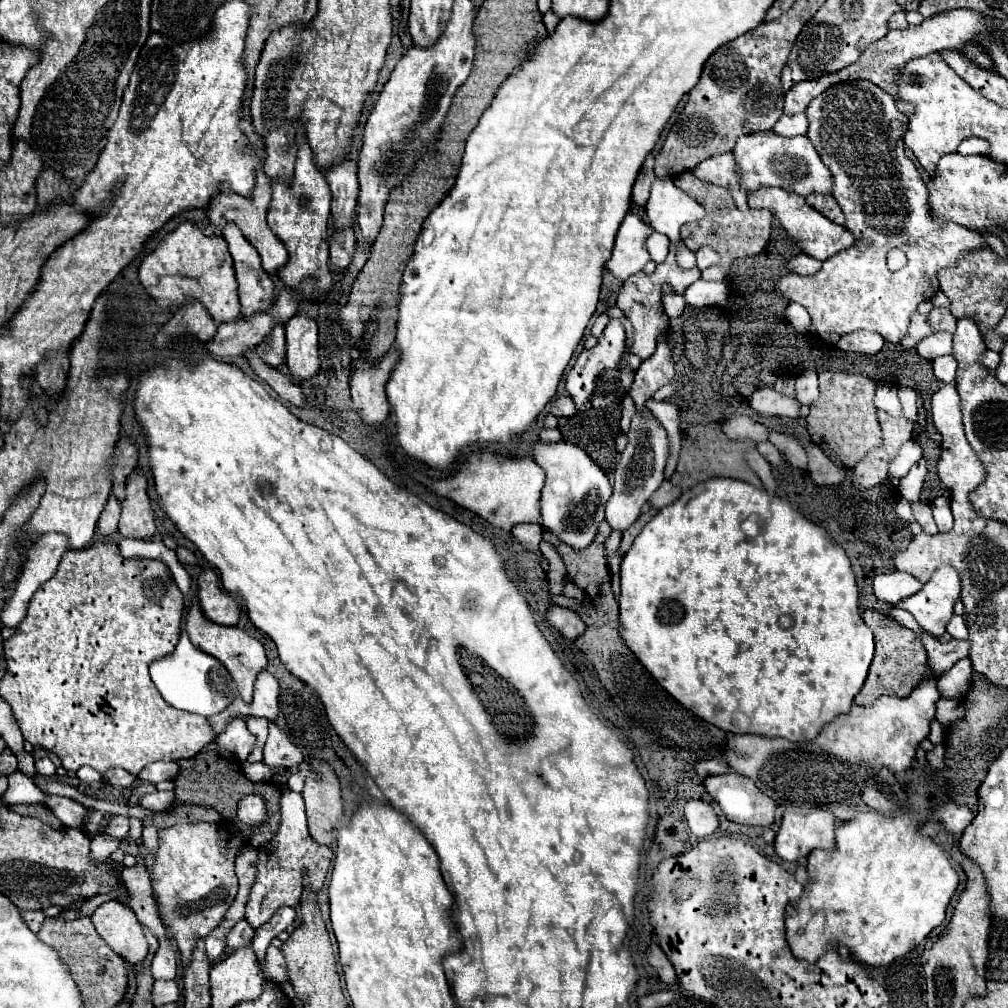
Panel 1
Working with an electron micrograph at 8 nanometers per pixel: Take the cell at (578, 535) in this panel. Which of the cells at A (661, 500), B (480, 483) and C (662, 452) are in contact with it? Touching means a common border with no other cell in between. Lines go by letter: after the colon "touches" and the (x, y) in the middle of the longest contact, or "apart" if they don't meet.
A: apart
B: touches (542, 487)
C: touches (607, 502)

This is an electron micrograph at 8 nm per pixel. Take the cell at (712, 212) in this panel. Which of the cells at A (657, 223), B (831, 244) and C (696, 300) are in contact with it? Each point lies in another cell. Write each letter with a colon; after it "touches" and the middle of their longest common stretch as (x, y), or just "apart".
A: touches (692, 221)
B: touches (764, 208)
C: touches (714, 281)

